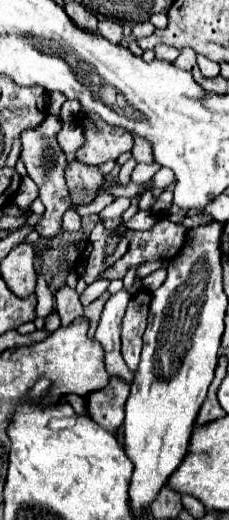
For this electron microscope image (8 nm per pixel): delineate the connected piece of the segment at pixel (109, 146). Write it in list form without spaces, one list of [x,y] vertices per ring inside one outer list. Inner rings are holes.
[[[86,110],[78,114],[78,120],[84,126],[86,136],[86,144],[76,152],[80,162],[98,166],[104,162],[116,162],[120,154],[132,152],[134,138],[130,132],[108,126],[98,114]]]

